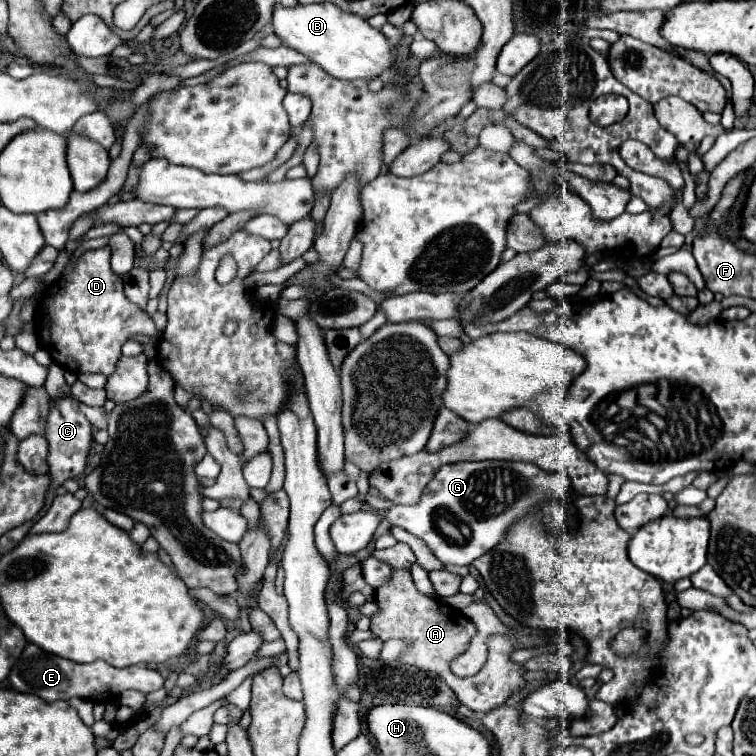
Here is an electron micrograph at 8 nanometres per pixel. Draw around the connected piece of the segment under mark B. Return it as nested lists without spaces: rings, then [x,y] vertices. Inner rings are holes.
[[[277,3],[273,7],[271,27],[283,45],[303,53],[309,61],[317,63],[337,79],[373,79],[389,69],[395,61],[395,51],[379,29],[373,29],[365,19],[345,13],[331,3],[297,3],[295,7],[283,7]]]

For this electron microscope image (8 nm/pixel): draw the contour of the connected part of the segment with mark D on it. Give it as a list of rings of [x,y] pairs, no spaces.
[[[111,249],[85,251],[73,271],[47,289],[36,329],[42,346],[65,371],[111,375],[121,359],[121,347],[133,335],[161,335],[147,313],[141,313],[123,293],[123,281],[111,271]]]

